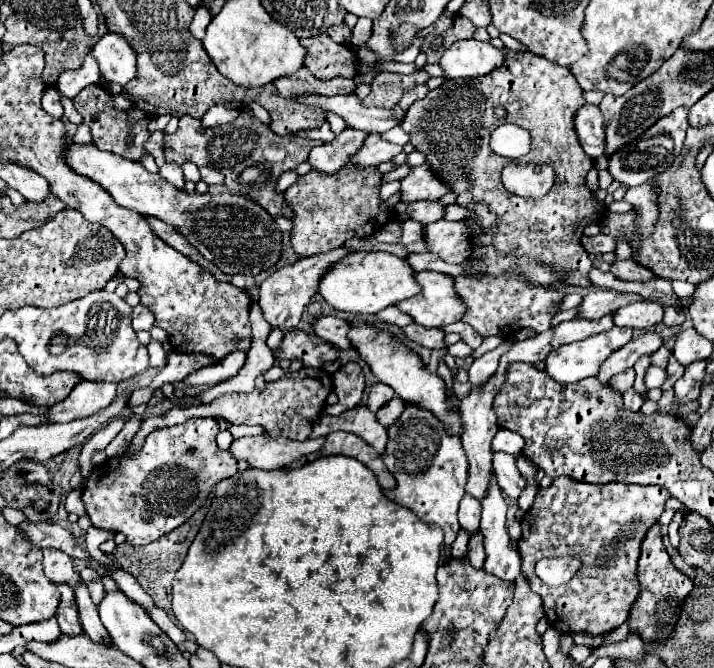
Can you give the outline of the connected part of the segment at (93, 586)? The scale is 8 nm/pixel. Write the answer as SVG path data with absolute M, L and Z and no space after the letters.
M96 578L94 582L86 582L86 586L90 588L90 598L92 598L92 602L94 602L94 604L100 604L100 600L102 600L104 594L106 594L106 590L104 590L104 586L102 586L102 580Z

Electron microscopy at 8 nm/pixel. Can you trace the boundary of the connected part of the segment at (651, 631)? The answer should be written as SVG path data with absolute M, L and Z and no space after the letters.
M654 524L644 536L644 544L638 560L638 582L642 588L630 610L630 630L640 630L640 636L644 640L662 642L670 636L680 616L680 604L684 596L688 596L688 592L692 590L694 582L672 566L670 556L662 544L662 534L658 524Z

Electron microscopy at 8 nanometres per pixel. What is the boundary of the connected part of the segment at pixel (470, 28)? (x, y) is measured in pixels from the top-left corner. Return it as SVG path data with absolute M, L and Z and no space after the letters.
M456 14L456 26L450 30L450 38L454 38L456 36L456 40L462 40L462 38L472 38L474 36L474 32L476 32L476 26L468 20L468 18L464 18L464 16L460 16L460 14Z

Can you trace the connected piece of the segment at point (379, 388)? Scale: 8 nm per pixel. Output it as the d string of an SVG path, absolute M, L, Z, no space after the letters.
M376 384L370 388L370 394L368 394L368 402L366 406L372 410L372 412L378 412L380 406L384 406L388 400L392 400L392 390L386 386L386 384Z

